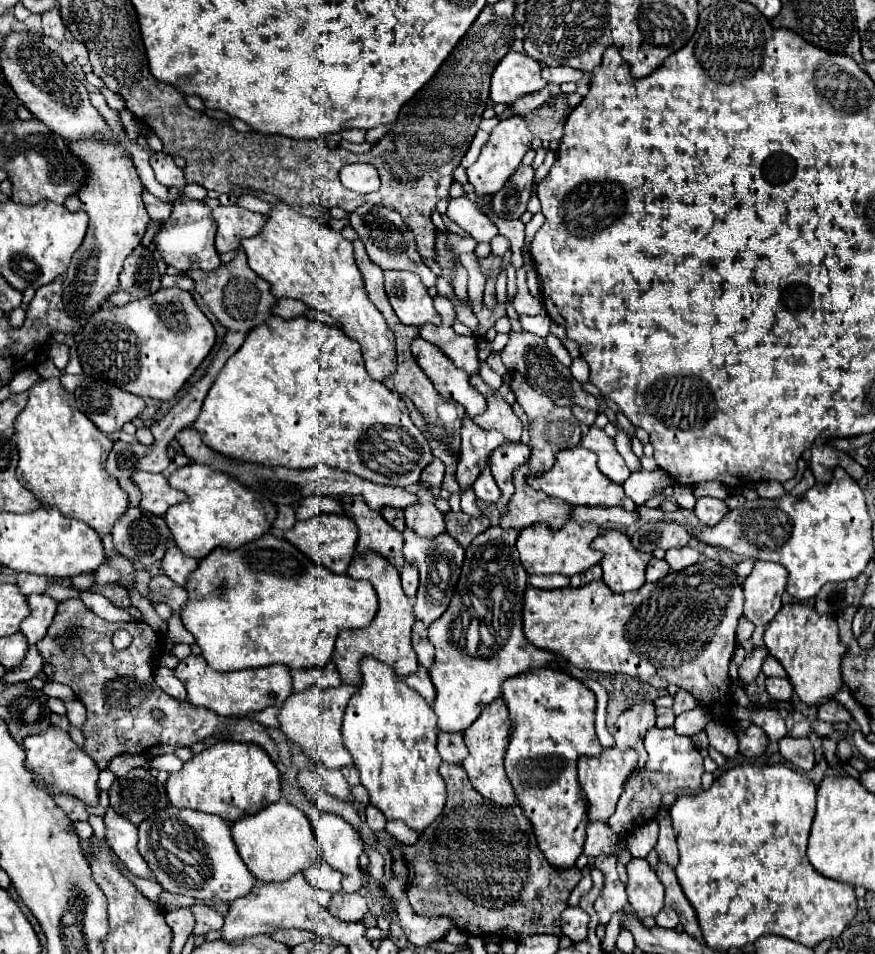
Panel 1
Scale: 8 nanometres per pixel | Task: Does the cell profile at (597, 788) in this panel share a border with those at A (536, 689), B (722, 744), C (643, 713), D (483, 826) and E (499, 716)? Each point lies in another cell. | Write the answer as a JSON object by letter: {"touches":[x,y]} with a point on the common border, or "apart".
{"A":{"touches":[580,785]},"B":"apart","C":{"touches":[628,749]},"D":"apart","E":"apart"}

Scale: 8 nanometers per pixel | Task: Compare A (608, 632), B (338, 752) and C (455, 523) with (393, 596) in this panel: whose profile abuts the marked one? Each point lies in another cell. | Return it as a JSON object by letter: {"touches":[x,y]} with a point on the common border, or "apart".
{"A":"apart","B":{"touches":[349,684]},"C":"apart"}

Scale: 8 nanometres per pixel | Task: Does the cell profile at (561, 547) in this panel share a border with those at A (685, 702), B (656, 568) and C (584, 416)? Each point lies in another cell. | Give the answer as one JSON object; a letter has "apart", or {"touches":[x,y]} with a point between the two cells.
{"A":"apart","B":"apart","C":"apart"}

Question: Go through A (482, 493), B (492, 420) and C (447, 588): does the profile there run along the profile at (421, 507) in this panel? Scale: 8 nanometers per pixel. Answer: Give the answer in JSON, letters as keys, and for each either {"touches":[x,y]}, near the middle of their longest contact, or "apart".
{"A":"apart","B":"apart","C":{"touches":[423,536]}}

